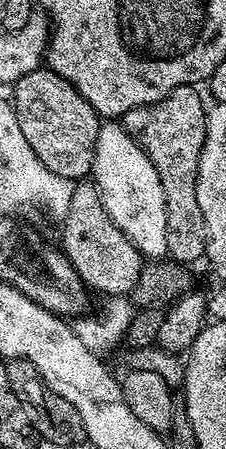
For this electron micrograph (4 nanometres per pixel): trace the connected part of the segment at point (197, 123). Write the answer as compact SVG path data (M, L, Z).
M194 87L178 88L173 90L161 102L141 106L129 110L121 118L121 125L143 148L145 154L152 160L160 175L161 186L164 188L165 214L168 224L168 252L167 256L177 264L184 266L194 265L194 260L202 261L207 254L207 231L205 218L201 214L201 206L197 206L197 170L201 162L201 150L205 146L205 130L207 129L207 108L198 96Z

